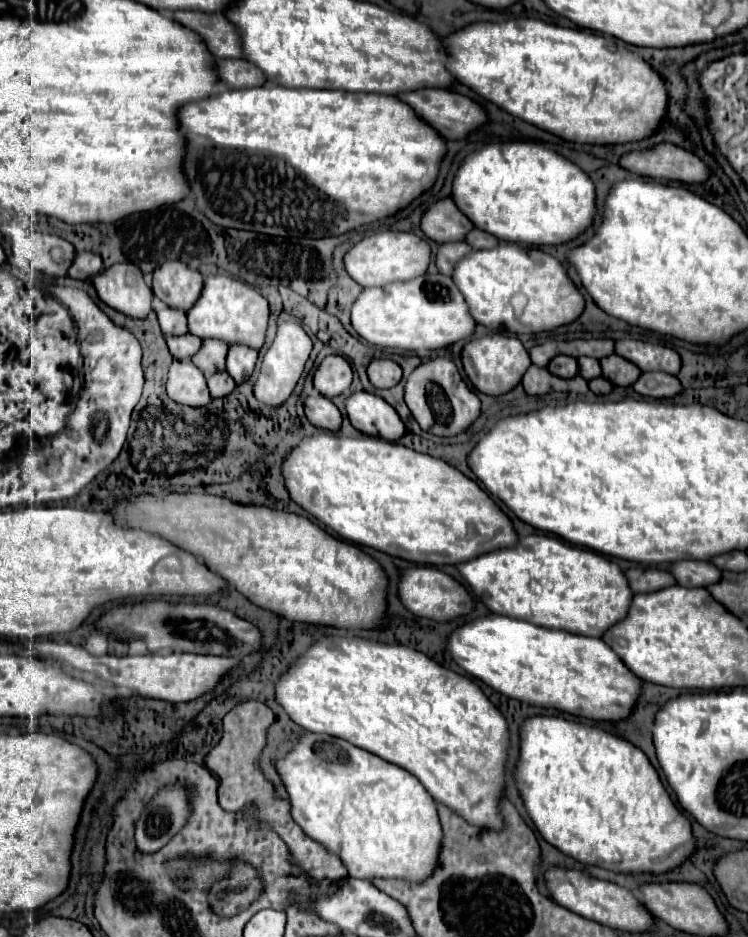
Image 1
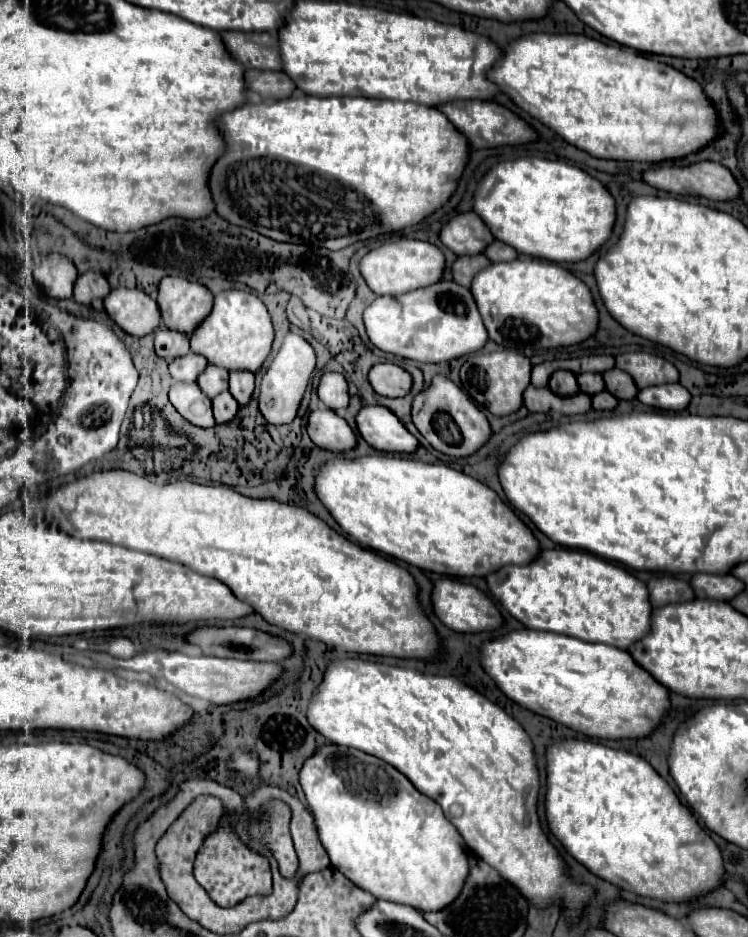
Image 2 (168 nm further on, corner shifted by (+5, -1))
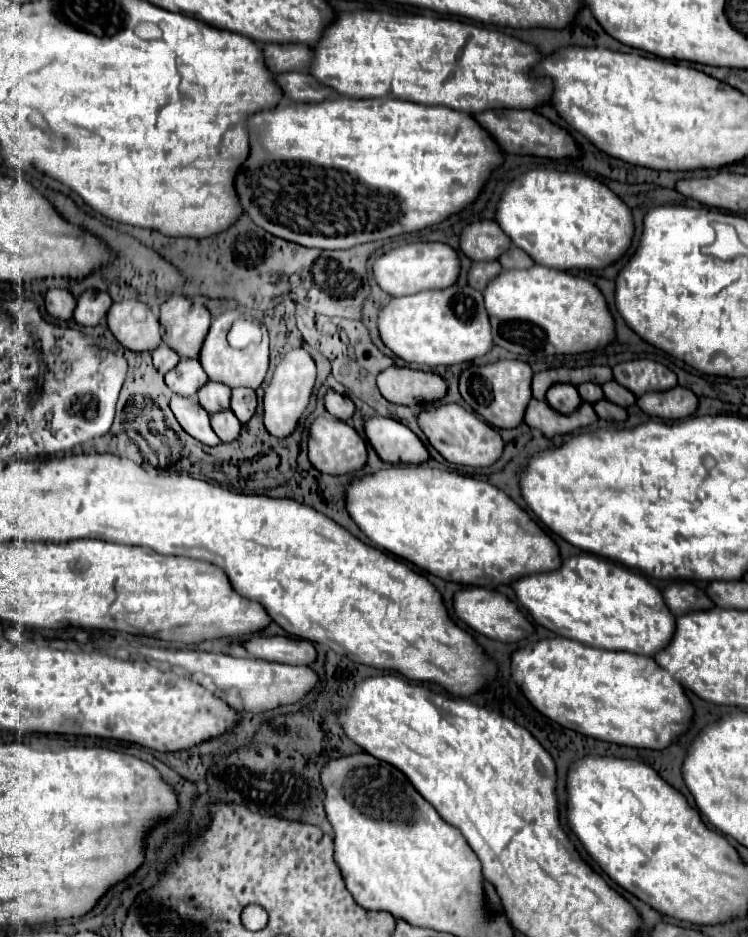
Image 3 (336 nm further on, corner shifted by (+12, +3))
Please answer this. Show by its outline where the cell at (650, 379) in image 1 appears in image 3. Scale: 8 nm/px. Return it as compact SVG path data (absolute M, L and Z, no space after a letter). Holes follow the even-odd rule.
M672 387L666 391L648 391L642 397L638 397L636 403L644 413L652 417L682 419L696 411L698 399L686 387Z

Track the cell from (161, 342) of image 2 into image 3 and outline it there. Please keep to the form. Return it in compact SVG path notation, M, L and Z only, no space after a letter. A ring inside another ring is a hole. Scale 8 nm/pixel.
M166 345L156 347L156 349L152 351L152 359L154 359L154 367L156 367L160 373L170 371L170 369L172 369L172 367L176 367L176 363L180 361L178 353L176 353L176 351L172 351L172 349L170 349L170 347L166 347Z

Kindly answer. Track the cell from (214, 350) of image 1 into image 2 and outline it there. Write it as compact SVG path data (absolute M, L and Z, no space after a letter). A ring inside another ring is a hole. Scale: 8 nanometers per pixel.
M207 365L203 375L199 375L199 379L197 379L197 385L201 387L201 391L209 399L213 399L215 395L219 395L219 393L229 389L229 373L225 369L221 369L221 367Z

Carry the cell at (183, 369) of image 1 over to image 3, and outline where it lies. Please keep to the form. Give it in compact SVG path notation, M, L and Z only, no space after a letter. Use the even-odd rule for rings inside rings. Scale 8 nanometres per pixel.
M172 395L170 399L170 409L176 415L178 423L186 433L190 433L194 439L198 439L204 445L218 445L220 439L210 427L208 413L204 407L194 397L182 397L182 395Z

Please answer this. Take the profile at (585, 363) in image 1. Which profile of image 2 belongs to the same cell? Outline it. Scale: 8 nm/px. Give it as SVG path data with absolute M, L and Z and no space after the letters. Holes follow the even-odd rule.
M581 373L577 377L577 383L579 383L579 389L587 395L597 395L599 391L605 389L603 377L599 373Z

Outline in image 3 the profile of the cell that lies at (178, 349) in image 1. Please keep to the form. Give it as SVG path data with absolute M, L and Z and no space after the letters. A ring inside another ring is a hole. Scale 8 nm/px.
M180 359L180 363L166 373L166 385L178 395L194 395L206 381L208 377L198 359Z

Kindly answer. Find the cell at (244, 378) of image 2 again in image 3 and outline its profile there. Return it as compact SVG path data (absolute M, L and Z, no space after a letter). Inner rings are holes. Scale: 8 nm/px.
M234 387L230 409L240 419L240 423L246 423L256 411L256 393L250 387Z

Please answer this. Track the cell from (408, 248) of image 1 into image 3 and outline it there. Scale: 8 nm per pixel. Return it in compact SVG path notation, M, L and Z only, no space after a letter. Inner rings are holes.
M420 241L420 243L406 243L382 253L380 257L376 257L372 271L382 291L386 291L392 297L400 297L400 295L412 295L416 291L426 291L426 289L450 287L458 279L460 261L458 261L458 253L452 247L444 243Z

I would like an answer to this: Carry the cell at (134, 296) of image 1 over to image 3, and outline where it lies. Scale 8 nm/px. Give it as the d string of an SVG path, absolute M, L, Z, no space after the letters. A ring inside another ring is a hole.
M124 299L110 307L108 327L114 337L132 351L152 351L162 343L160 323L152 309L136 299Z

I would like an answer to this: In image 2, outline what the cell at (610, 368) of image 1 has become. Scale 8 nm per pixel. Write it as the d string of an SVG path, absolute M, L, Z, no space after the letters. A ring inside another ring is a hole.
M611 369L607 373L603 373L603 379L605 379L605 387L607 391L611 391L611 395L615 395L617 399L635 399L639 389L637 385L633 383L631 375L627 375L625 371L619 371L619 369Z

